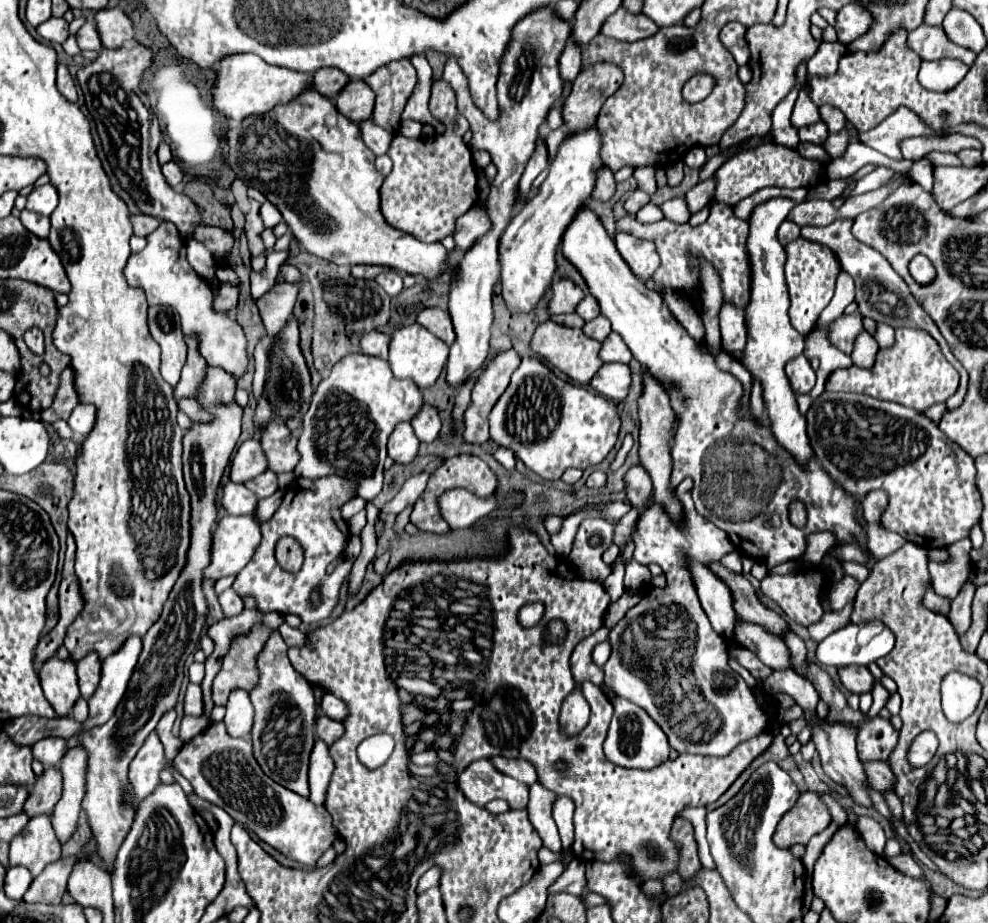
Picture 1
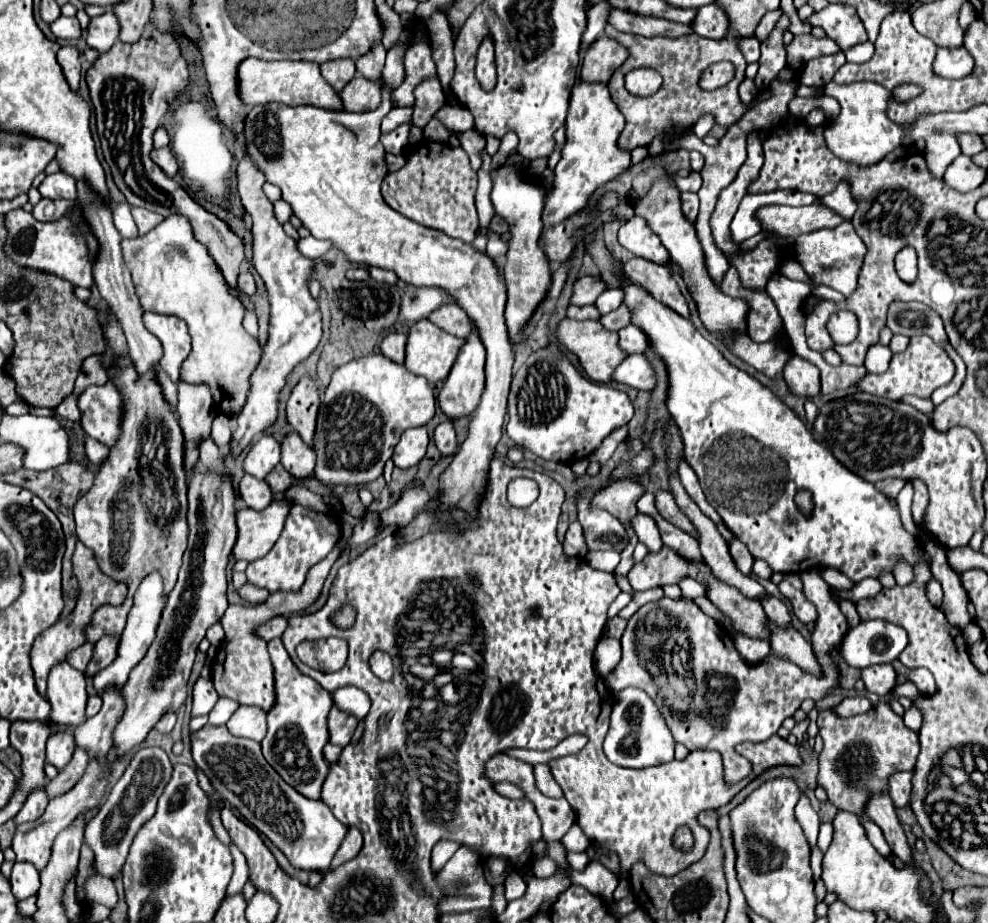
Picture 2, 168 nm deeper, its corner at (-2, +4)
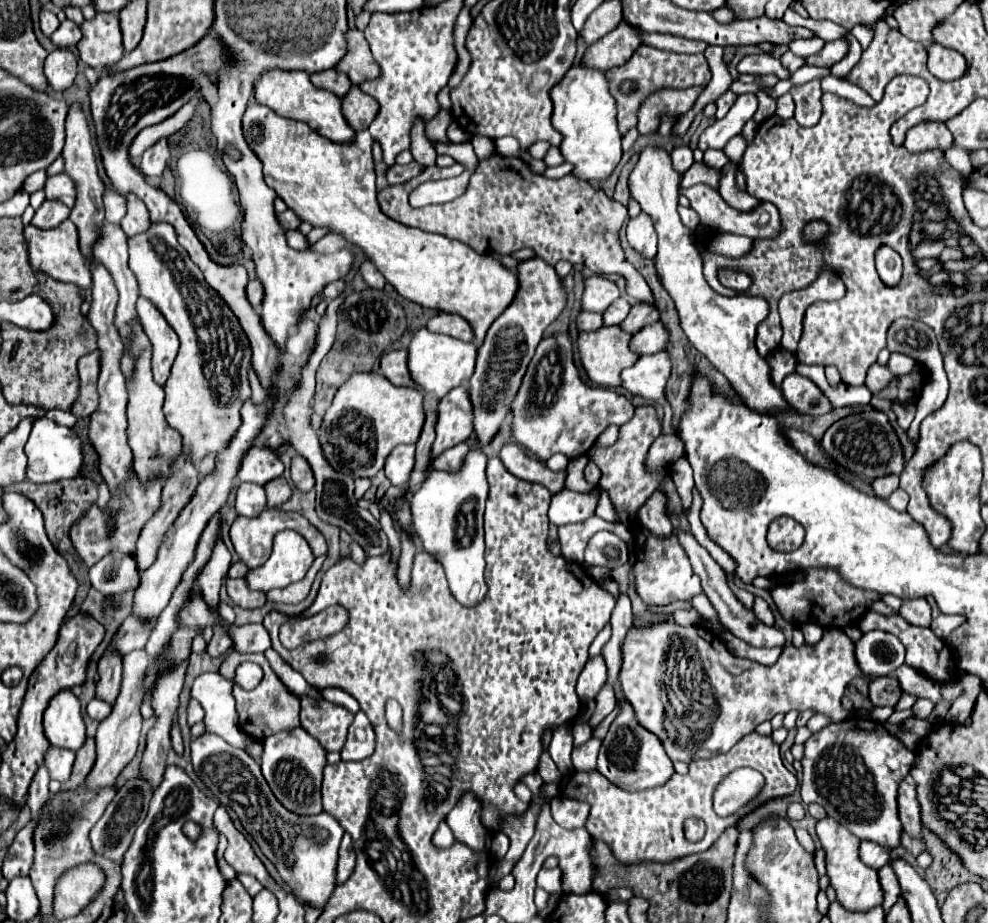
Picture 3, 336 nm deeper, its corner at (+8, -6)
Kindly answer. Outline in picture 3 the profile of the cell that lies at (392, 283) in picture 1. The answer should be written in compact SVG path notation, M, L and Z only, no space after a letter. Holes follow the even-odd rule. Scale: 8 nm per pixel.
M363 262L361 264L361 276L363 276L363 280L371 286L371 288L383 288L385 286L385 278L383 278L383 274L379 274L379 270L375 268L375 264L373 262Z

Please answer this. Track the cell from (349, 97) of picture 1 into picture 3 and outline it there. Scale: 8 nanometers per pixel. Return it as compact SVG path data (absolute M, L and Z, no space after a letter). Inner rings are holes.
M353 86L343 96L343 114L355 132L369 128L377 112L379 112L379 104L375 102L375 98L361 92L357 86Z

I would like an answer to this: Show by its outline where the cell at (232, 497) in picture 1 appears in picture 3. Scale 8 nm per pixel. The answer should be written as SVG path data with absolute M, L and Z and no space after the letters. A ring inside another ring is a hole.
M251 482L241 484L237 490L235 508L237 508L237 514L241 514L241 516L249 516L249 518L259 516L267 508L263 486L255 486Z

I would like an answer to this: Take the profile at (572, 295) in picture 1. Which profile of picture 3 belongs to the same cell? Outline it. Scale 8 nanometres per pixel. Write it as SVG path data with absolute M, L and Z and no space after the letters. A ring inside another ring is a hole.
M591 276L585 280L585 294L583 294L583 310L603 312L611 302L621 296L617 284L605 276Z

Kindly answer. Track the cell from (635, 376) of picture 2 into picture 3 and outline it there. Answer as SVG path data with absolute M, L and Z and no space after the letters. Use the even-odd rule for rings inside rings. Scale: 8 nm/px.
M667 352L641 356L631 368L625 368L621 374L625 390L629 390L633 396L643 396L648 401L657 402L664 407L663 434L676 433L672 428L673 412L664 394L669 374L671 374L671 360Z

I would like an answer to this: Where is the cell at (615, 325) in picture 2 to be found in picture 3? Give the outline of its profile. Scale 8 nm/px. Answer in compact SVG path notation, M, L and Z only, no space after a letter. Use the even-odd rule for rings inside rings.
M637 302L637 304L631 308L627 320L621 324L621 328L627 330L627 332L631 332L631 334L635 334L635 332L641 330L643 326L653 324L653 322L657 322L657 320L659 320L659 310L657 310L657 306L647 304L647 302Z

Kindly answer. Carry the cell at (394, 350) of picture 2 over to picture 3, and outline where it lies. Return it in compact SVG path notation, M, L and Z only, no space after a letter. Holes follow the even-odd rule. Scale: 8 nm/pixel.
M393 350L385 354L381 360L381 374L395 386L415 388L415 382L411 382L411 374L407 370L407 350Z

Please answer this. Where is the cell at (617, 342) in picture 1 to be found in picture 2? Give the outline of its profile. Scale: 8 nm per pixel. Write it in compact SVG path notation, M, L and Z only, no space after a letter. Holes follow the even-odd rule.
M625 326L625 328L621 328L619 332L619 348L625 352L625 354L641 354L641 352L645 352L647 350L647 338L645 338L645 334L639 330L639 328L635 328L635 326Z

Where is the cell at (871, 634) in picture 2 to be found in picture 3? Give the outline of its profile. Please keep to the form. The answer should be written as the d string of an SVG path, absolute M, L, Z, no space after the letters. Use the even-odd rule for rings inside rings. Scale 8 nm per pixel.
M871 630L855 646L857 662L868 676L891 676L905 662L905 646L889 632Z

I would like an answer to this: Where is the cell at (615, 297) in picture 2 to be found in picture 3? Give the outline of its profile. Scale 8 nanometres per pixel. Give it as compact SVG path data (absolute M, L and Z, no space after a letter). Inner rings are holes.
M625 298L615 300L615 302L613 302L613 304L611 304L611 306L605 310L605 314L603 314L605 324L607 324L607 326L621 324L621 322L623 322L623 318L627 318L629 310L631 310L631 304L629 304Z

